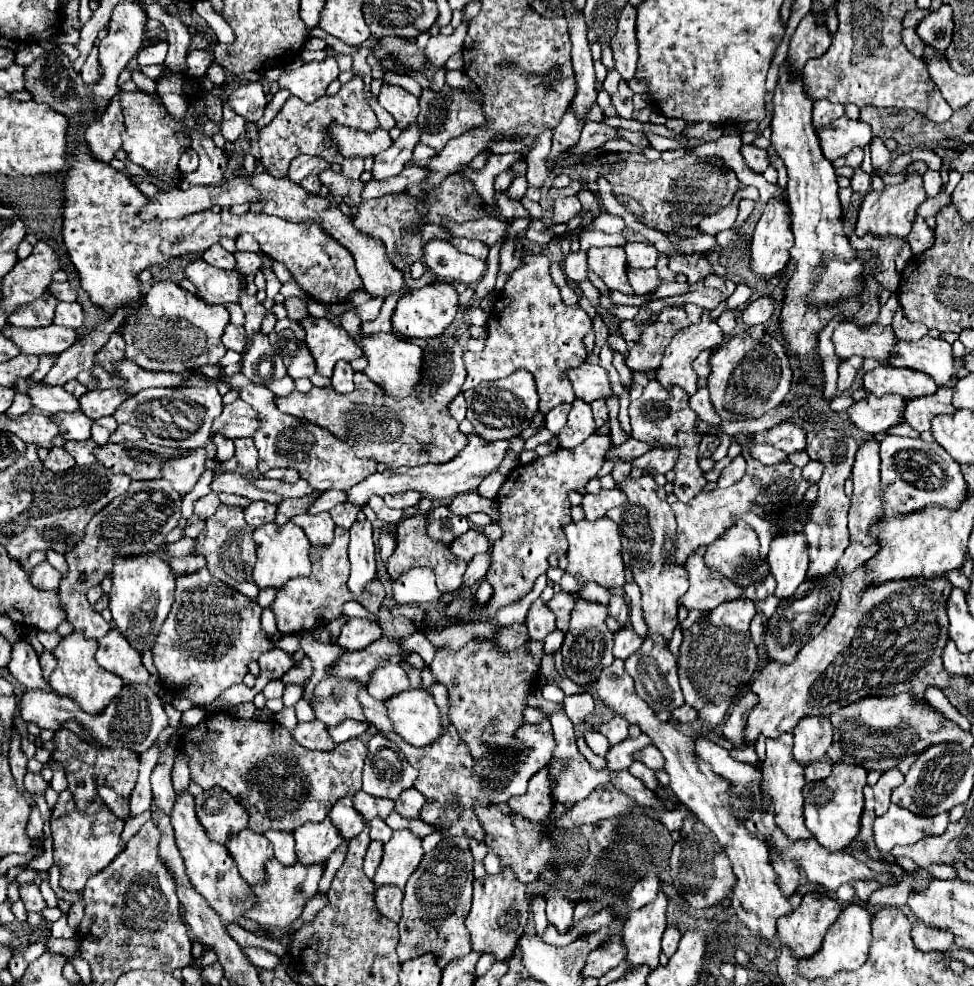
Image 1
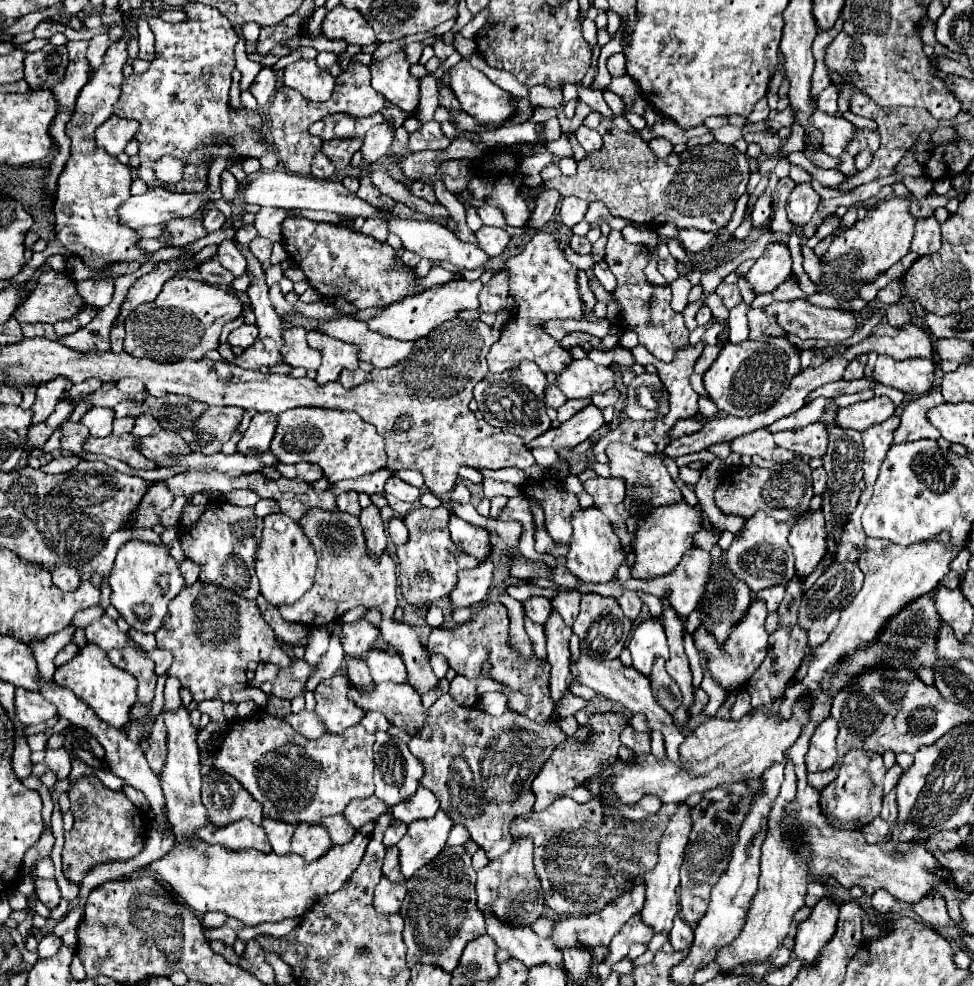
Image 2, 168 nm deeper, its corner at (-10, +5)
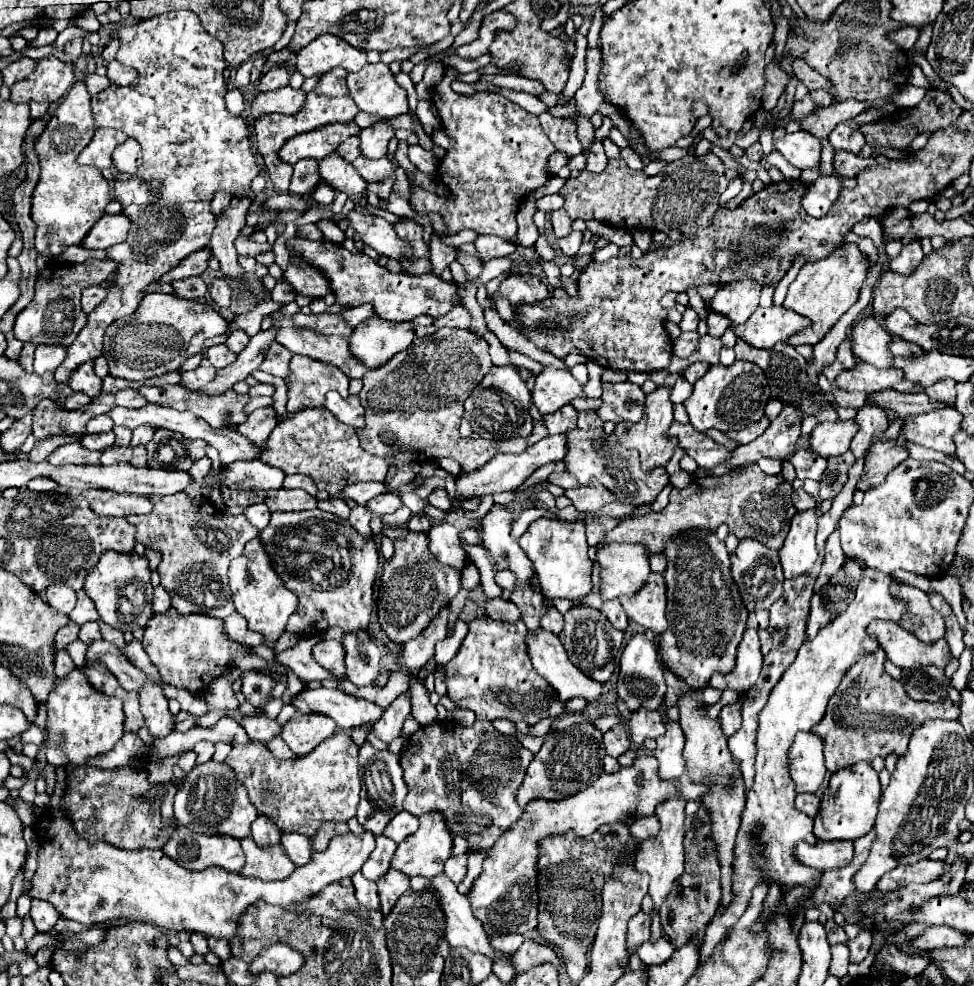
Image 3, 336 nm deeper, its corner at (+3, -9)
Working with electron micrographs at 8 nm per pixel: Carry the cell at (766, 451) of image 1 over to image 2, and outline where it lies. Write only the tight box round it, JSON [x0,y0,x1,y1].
[731,430,773,458]

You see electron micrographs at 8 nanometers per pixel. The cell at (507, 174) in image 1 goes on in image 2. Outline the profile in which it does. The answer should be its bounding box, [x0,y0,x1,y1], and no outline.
[575,124,603,152]

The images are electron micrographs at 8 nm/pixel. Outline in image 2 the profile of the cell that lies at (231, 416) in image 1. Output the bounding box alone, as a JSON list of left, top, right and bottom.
[179,406,245,454]

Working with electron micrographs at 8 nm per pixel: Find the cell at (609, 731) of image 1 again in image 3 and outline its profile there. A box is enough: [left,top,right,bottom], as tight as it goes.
[516,724,606,808]

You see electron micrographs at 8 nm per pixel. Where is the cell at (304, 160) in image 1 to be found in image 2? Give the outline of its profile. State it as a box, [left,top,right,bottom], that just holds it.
[321,140,361,170]

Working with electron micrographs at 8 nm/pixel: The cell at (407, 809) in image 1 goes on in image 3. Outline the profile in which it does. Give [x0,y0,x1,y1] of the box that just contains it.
[384,812,418,842]

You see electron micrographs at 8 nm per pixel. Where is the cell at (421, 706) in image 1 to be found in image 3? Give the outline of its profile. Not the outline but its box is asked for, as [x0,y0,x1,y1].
[292,688,384,730]

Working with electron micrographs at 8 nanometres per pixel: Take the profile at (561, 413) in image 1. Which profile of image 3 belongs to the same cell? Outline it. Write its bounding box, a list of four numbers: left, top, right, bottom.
[544,404,578,434]

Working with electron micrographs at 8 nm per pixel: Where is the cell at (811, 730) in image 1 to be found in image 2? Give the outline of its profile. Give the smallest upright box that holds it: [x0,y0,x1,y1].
[805,716,837,772]

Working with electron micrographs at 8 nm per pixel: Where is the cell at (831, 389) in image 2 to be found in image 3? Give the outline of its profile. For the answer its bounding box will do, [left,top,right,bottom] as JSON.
[868,390,952,416]

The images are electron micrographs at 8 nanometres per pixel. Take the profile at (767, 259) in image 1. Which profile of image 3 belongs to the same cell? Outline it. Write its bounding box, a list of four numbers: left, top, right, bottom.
[710,280,760,324]

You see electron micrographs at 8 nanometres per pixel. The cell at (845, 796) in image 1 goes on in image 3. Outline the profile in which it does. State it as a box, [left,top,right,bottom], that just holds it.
[814,762,880,840]

